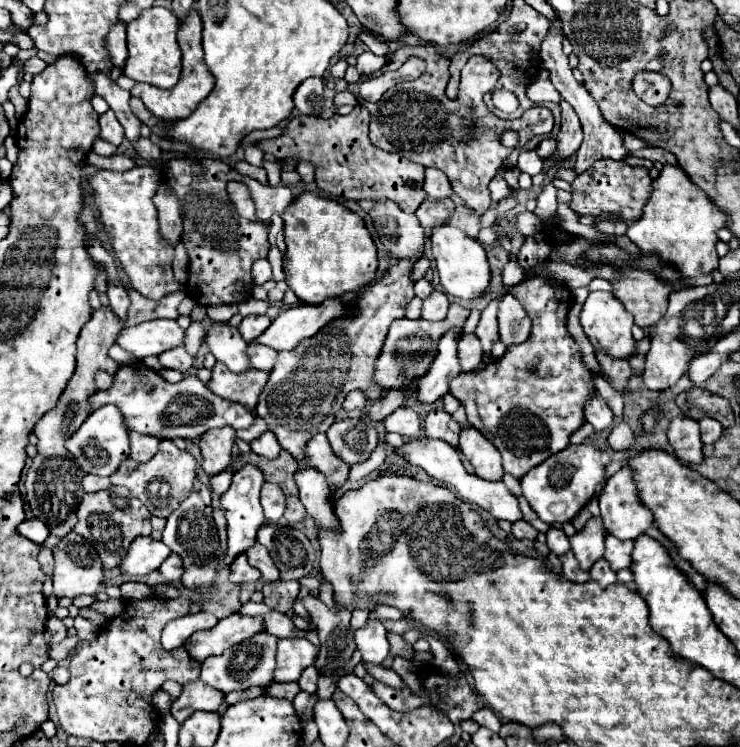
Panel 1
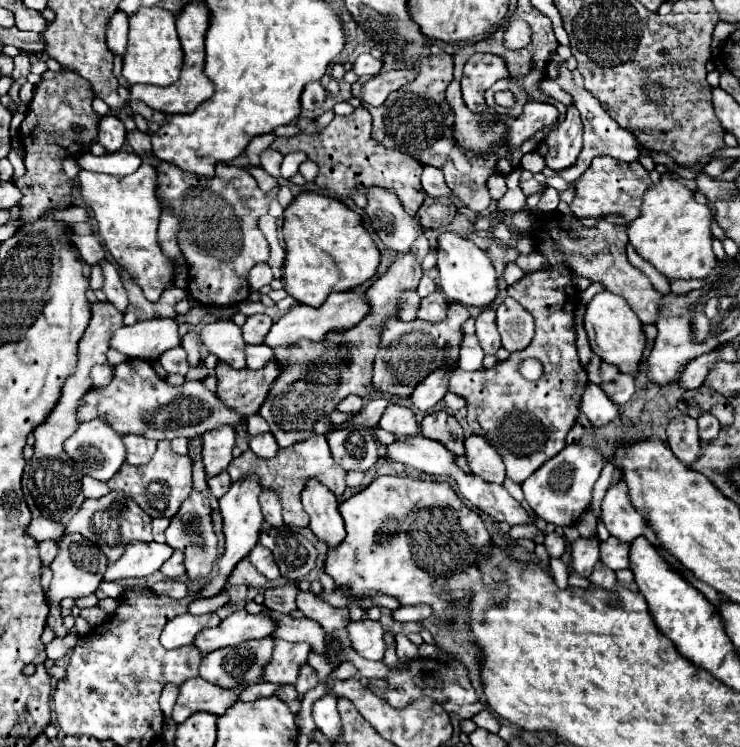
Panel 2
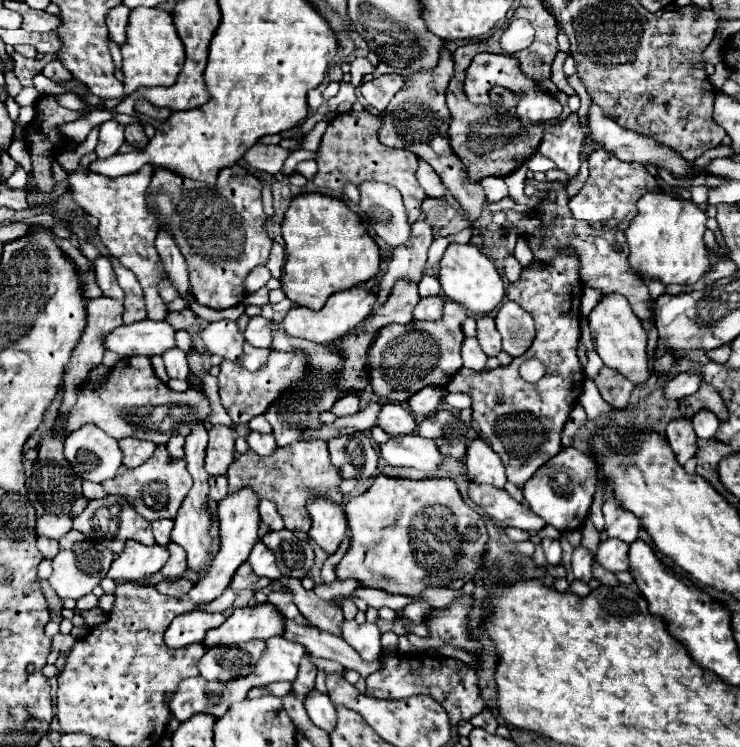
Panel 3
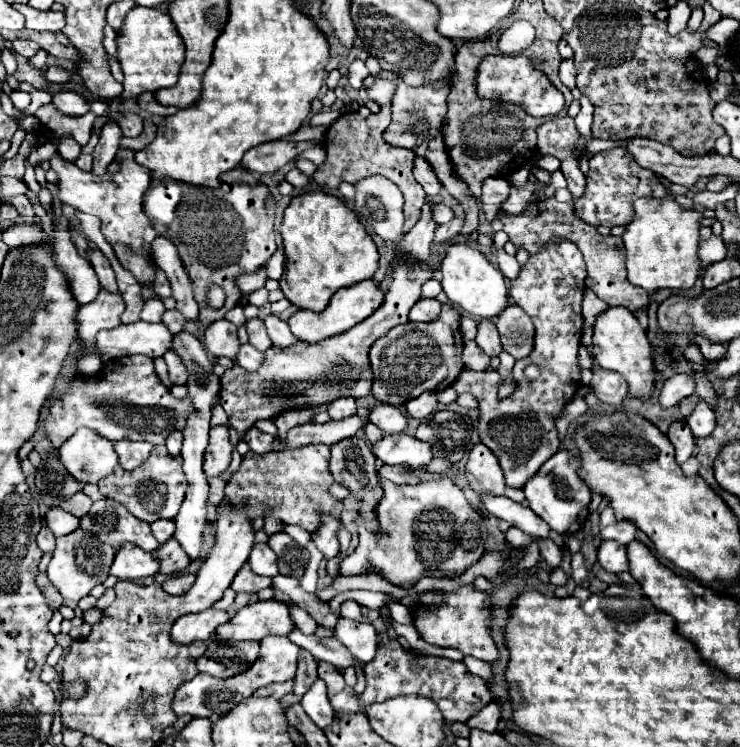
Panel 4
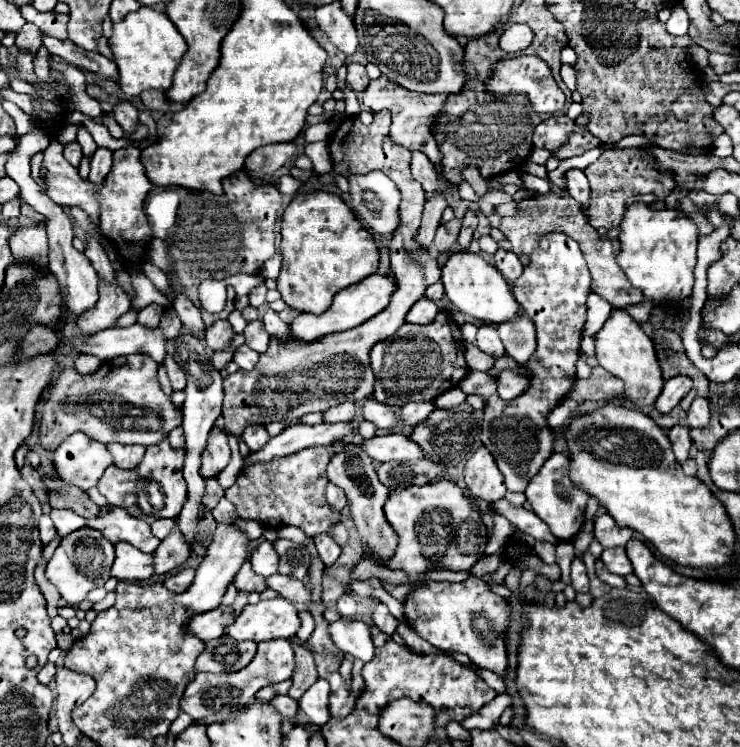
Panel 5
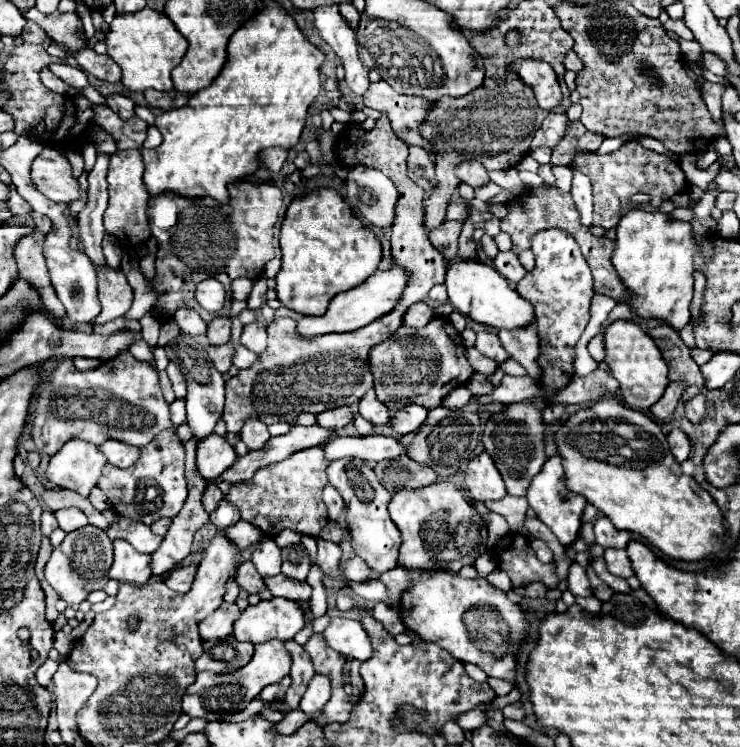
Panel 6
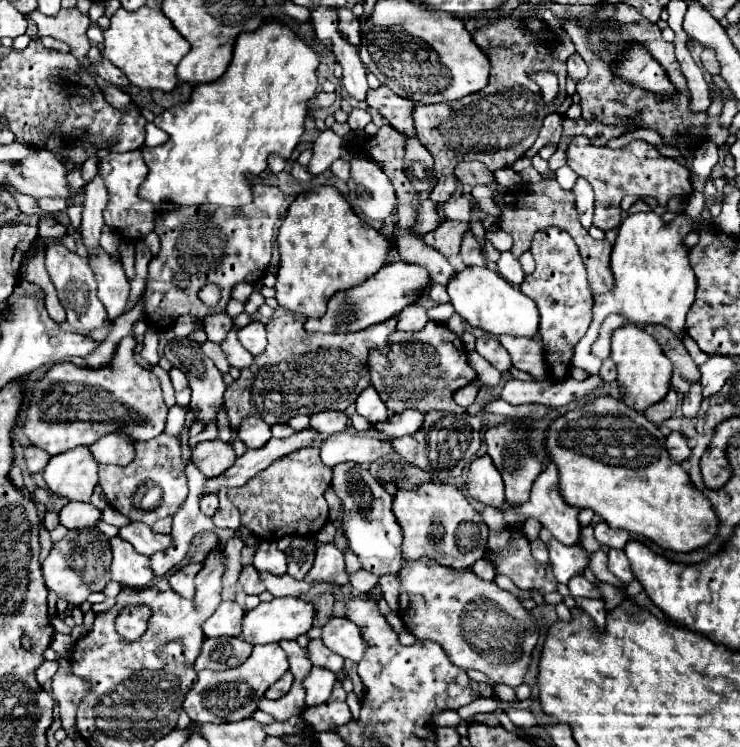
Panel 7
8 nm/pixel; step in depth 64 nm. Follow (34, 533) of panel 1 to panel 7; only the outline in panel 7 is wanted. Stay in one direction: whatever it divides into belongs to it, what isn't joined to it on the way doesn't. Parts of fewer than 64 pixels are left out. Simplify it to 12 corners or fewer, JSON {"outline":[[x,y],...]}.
{"outline":[[70,502],[60,522],[70,530],[96,528],[102,510],[90,502]]}

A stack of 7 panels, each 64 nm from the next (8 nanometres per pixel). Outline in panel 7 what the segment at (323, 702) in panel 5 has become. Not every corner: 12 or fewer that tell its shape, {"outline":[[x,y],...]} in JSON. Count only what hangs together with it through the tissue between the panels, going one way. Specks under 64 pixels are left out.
{"outline":[[314,668],[304,678],[306,706],[322,704],[332,694],[336,674]]}

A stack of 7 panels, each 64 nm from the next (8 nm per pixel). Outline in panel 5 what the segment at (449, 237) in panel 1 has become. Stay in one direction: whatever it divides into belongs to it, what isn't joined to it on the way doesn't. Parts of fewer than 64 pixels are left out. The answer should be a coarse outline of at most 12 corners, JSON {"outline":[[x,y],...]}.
{"outline":[[456,252],[442,268],[448,300],[486,324],[522,314],[508,280]]}

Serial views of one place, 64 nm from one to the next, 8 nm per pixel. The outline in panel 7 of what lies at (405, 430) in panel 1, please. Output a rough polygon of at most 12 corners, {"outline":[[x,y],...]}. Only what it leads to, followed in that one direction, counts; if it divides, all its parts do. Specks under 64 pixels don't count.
{"outline":[[372,386],[356,398],[356,412],[372,424],[386,420],[384,402]]}

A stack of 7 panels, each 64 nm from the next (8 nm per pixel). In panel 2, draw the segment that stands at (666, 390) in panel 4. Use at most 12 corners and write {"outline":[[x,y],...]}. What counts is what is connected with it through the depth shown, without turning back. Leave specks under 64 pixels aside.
{"outline":[[716,350],[694,358],[676,384],[696,390],[704,384],[710,366],[718,360]]}

